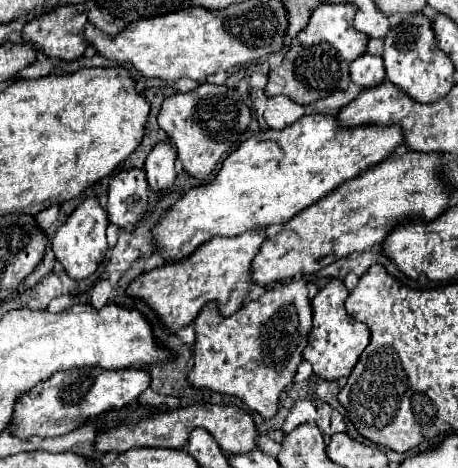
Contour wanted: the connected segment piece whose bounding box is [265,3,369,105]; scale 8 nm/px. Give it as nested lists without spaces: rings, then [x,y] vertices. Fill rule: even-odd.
[[[321,3],[313,11],[309,25],[291,43],[281,67],[269,73],[269,83],[265,89],[267,97],[287,95],[295,103],[309,105],[335,91],[345,91],[351,81],[349,65],[367,51],[367,41],[369,41],[365,33],[353,27],[355,13],[357,7],[353,3],[341,3],[341,5]],[[327,43],[331,47],[327,47]]]

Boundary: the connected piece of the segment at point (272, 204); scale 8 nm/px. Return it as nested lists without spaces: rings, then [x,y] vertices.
[[[321,113],[305,115],[279,131],[261,131],[223,161],[213,181],[189,189],[171,207],[153,229],[155,243],[165,249],[167,261],[179,261],[213,237],[235,237],[251,229],[285,223],[341,183],[385,161],[403,141],[399,125],[341,127],[337,117]]]

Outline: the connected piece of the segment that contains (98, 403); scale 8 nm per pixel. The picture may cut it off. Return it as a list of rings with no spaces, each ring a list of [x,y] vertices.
[[[83,367],[55,373],[45,383],[35,385],[27,395],[15,403],[11,425],[19,439],[31,437],[57,437],[65,435],[81,425],[89,417],[97,417],[109,409],[119,409],[137,401],[137,397],[149,387],[151,377],[143,369],[119,369],[109,371],[101,367]]]

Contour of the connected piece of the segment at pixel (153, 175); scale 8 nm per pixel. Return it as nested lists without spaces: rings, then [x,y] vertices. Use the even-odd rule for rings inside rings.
[[[159,143],[145,159],[145,175],[147,183],[153,191],[161,193],[173,187],[177,179],[175,171],[175,151],[169,143]]]

